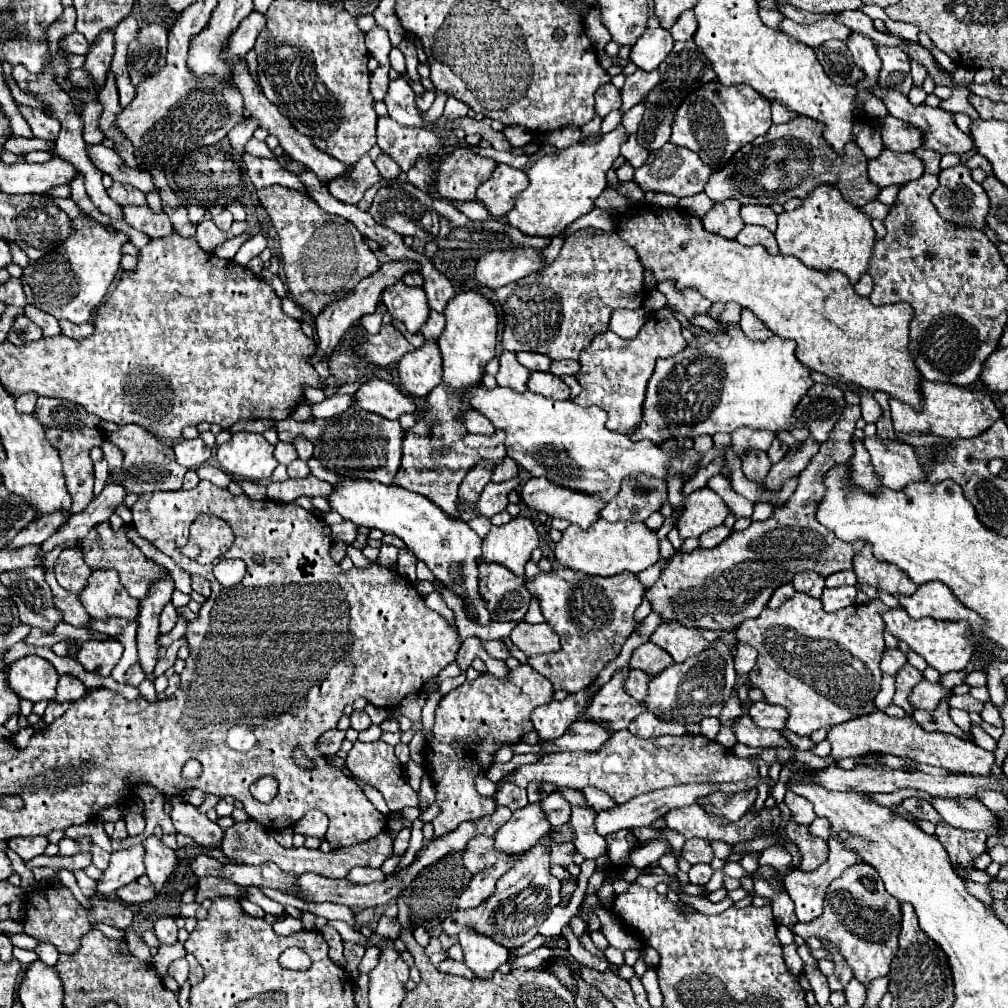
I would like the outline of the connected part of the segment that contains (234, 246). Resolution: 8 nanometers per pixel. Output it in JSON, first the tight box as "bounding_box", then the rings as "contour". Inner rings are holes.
{"bounding_box":[214,234,250,258],"contour":[[[242,234],[242,236],[238,236],[238,238],[232,238],[232,240],[226,240],[222,246],[218,246],[216,250],[214,250],[214,254],[216,256],[220,256],[220,258],[234,258],[234,254],[238,252],[238,248],[242,246],[242,242],[246,242],[250,236],[248,234]]]}

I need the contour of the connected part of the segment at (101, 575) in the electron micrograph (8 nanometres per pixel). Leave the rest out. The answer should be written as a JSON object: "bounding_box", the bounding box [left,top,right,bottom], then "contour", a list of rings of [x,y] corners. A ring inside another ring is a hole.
{"bounding_box":[80,570,140,620],"contour":[[[96,570],[92,572],[88,586],[80,592],[82,606],[94,620],[124,618],[136,620],[140,602],[132,598],[120,584],[116,570]]]}

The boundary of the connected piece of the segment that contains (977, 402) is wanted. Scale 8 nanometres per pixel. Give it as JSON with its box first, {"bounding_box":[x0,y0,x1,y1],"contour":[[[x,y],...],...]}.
{"bounding_box":[890,380,1000,440],"contour":[[[922,380],[920,382],[920,396],[922,396],[922,410],[920,412],[916,408],[912,408],[910,404],[890,396],[890,414],[892,414],[892,422],[894,422],[896,432],[914,434],[914,436],[934,434],[934,436],[942,436],[948,440],[974,438],[974,436],[982,434],[982,430],[990,428],[1000,418],[1000,412],[994,406],[992,398],[984,392],[972,392],[968,388],[954,386],[954,384]]]}

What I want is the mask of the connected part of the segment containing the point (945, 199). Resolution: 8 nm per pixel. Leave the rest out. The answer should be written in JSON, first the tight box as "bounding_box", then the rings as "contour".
{"bounding_box":[932,164,990,230],"contour":[[[964,164],[942,170],[942,182],[932,194],[938,214],[954,226],[970,226],[984,230],[990,212],[984,188],[972,180],[970,168]]]}

